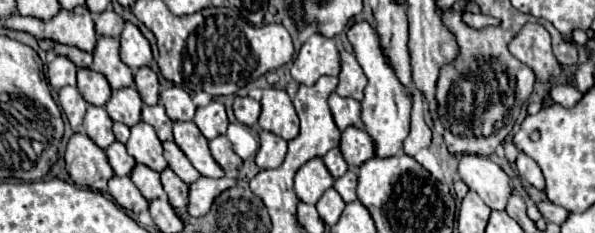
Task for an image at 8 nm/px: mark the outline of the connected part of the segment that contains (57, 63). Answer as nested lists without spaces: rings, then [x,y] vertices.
[[[56,56],[48,64],[48,82],[54,90],[60,90],[62,86],[76,86],[76,72],[78,68],[64,56]]]

